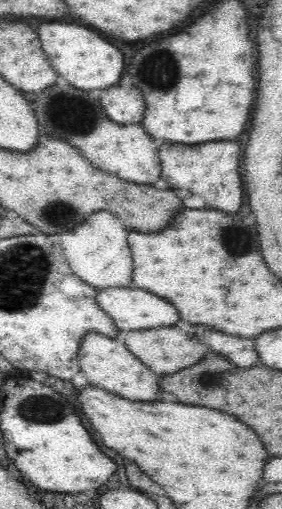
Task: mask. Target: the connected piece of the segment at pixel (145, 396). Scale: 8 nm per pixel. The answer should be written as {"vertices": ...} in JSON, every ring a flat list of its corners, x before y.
{"vertices":[[87,331,81,337,77,359,89,384,131,401,155,401,160,389,157,383,159,376,135,357,126,344,97,332]]}

